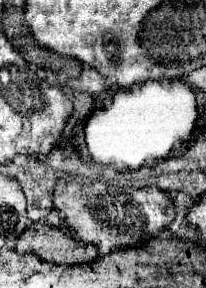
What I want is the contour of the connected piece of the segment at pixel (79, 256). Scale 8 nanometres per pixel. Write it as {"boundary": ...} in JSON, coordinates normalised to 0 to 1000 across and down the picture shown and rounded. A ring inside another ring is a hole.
{"boundary":[[[218,788],[209,809],[131,795],[83,830],[83,878],[160,878],[267,920],[403,920],[481,892],[451,851],[393,851],[325,809],[248,788]]]}

